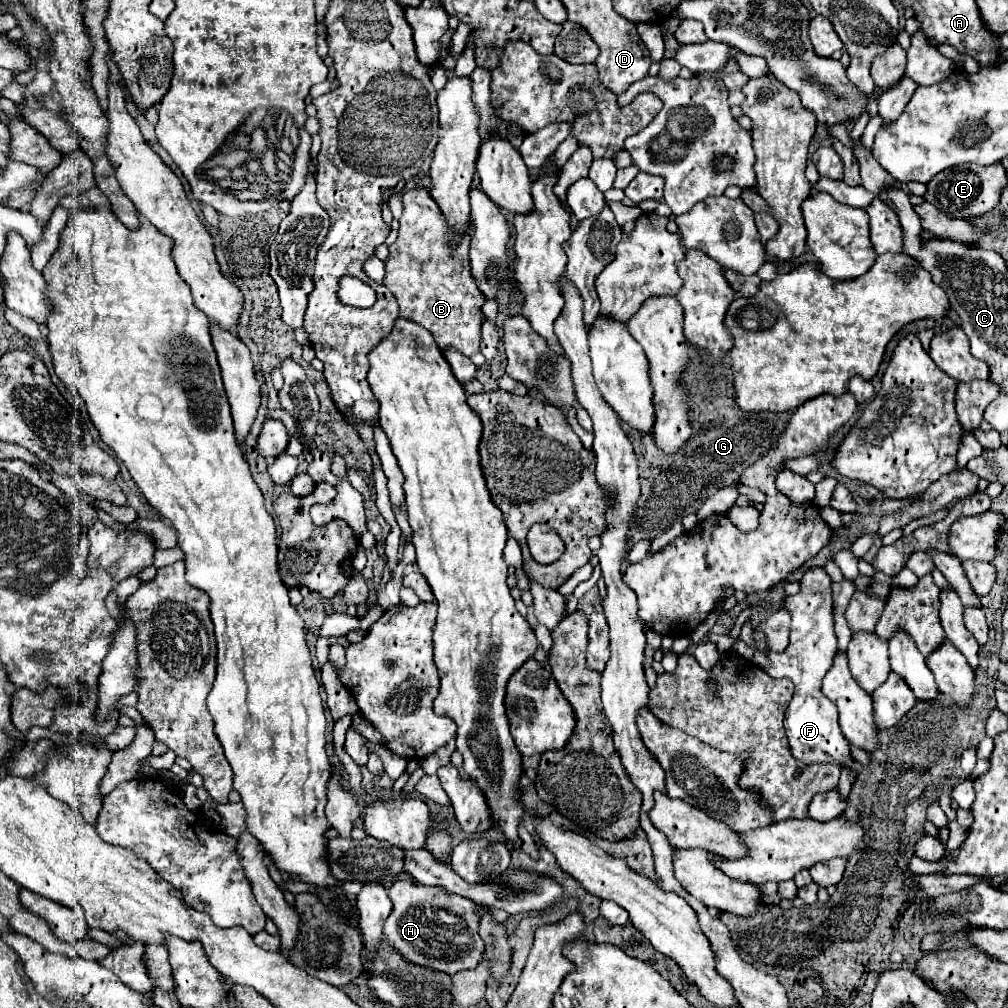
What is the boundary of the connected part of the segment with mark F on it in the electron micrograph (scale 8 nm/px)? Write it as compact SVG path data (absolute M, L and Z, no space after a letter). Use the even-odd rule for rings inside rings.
M822 568L808 570L800 580L800 592L794 596L786 596L780 602L780 608L790 612L790 644L784 652L768 654L768 664L764 670L772 678L790 678L794 682L794 698L786 710L784 730L788 736L788 746L792 756L804 764L838 764L838 766L854 766L850 756L850 744L844 738L838 726L838 710L832 700L828 700L822 690L822 678L830 670L832 660L838 652L836 648L836 634L834 634L834 620L832 620L832 580Z

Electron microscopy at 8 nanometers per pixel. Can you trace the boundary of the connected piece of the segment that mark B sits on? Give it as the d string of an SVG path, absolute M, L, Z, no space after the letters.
M408 190L402 200L404 212L398 220L398 238L390 246L390 256L384 262L384 286L396 296L400 318L424 326L440 348L454 346L466 356L472 356L480 350L480 324L484 318L480 308L486 298L476 288L476 280L470 274L468 236L462 238L458 248L448 248L448 224L428 190Z

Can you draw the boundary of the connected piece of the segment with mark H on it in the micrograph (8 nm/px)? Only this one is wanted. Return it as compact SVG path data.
M396 882L388 896L394 904L388 920L384 922L386 940L410 962L434 968L444 974L456 974L460 970L476 968L482 960L482 938L478 936L478 914L476 902L468 900L464 904L464 918L454 916L460 904L456 904L456 896L448 896L440 886L422 886L410 882Z

